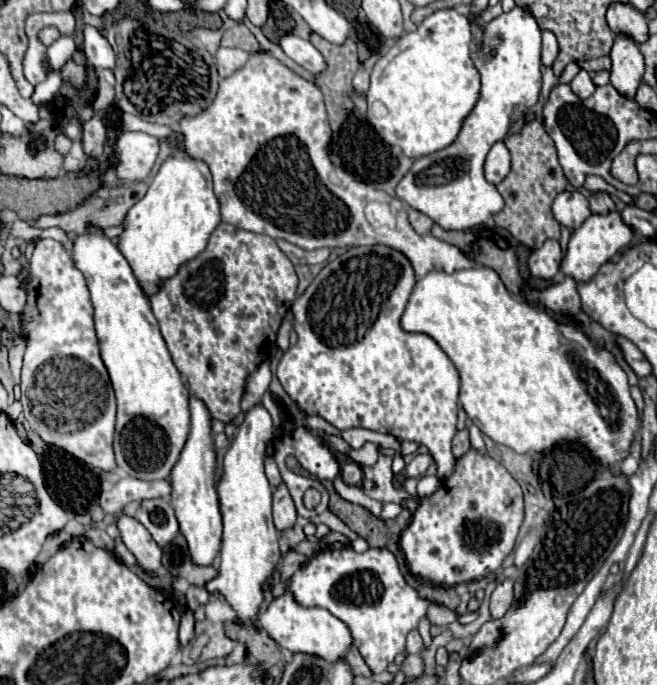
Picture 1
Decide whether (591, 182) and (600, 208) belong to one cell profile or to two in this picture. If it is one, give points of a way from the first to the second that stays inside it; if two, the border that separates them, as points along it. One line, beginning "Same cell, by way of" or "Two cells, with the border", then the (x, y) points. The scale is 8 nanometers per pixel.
Two cells, with the border (588, 194), (598, 193), (601, 191), (610, 192)

